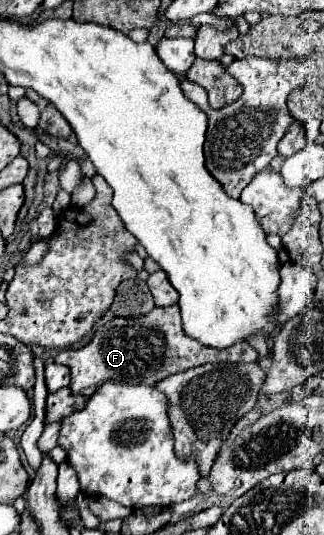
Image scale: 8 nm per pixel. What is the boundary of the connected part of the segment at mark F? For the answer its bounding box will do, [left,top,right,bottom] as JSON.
[55,307,257,397]

